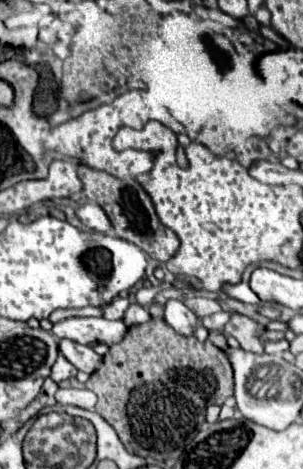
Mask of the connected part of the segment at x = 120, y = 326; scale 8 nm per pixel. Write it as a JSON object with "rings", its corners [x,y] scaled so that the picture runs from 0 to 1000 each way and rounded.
{"rings":[[[231,676],[178,689],[172,710],[191,723],[231,723],[271,736],[350,731],[376,736],[409,723],[422,697],[409,684],[356,684],[343,676]]]}

